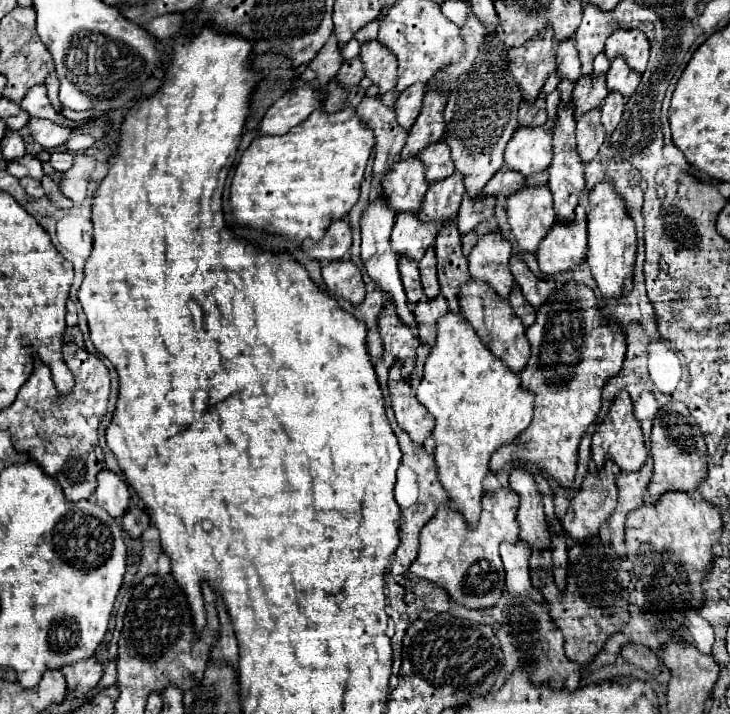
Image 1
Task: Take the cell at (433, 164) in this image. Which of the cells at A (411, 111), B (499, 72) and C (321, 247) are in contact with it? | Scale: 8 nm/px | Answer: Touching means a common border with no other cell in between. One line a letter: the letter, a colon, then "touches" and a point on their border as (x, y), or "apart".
A: apart
B: touches (450, 153)
C: apart

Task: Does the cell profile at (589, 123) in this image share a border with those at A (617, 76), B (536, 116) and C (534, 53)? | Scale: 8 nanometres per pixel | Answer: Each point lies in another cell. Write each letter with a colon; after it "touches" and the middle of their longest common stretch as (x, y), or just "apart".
A: apart
B: apart
C: apart

